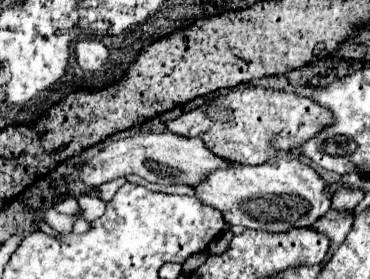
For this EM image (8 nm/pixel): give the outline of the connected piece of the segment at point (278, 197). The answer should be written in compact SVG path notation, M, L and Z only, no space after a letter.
M274 156L260 166L230 164L226 168L218 168L216 172L210 172L208 176L204 176L198 182L198 186L194 186L194 194L202 204L220 210L224 222L230 226L240 224L244 228L260 228L266 232L288 232L292 228L308 228L330 210L330 200L328 196L324 196L324 184L326 182L310 166L302 164L300 160Z

